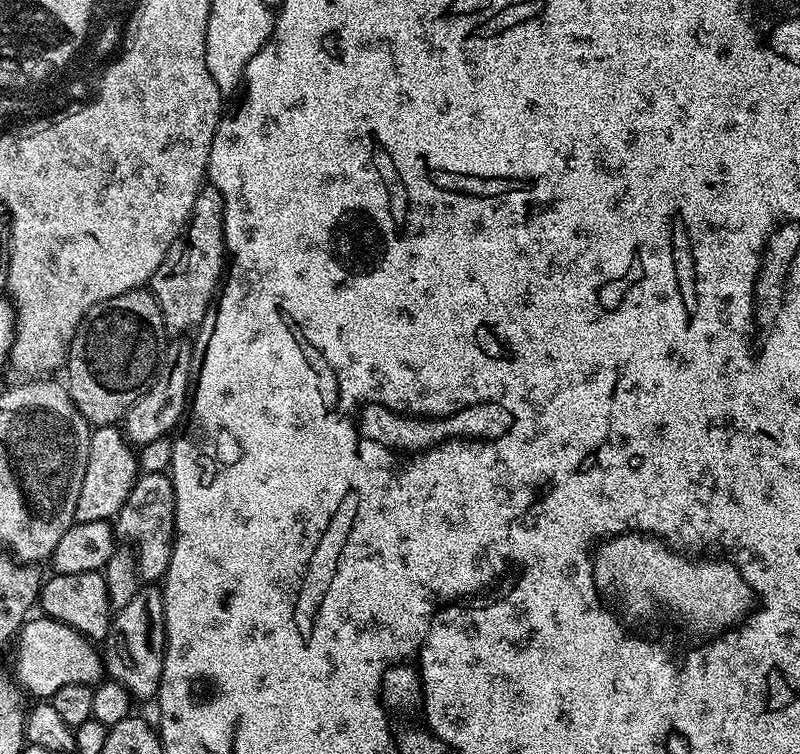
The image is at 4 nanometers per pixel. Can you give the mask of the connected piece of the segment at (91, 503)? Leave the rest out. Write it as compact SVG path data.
M102 424L91 429L90 456L87 459L85 477L82 479L82 494L78 494L78 506L74 506L75 523L112 522L122 510L130 490L138 477L138 456L129 444L123 431L111 424Z

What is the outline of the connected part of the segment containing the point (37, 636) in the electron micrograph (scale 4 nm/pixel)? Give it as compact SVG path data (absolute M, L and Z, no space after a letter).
M43 614L37 615L37 617L37 620L35 618L25 620L14 640L14 645L16 644L16 672L14 668L14 679L17 685L29 697L50 698L54 694L58 694L58 690L62 690L62 686L70 686L71 684L95 686L101 683L105 670L104 661L97 645L93 641L85 639L80 632L74 631L57 620L51 620Z

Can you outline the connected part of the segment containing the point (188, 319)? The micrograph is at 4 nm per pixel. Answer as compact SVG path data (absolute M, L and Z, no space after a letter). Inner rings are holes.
M211 186L201 188L187 216L188 225L183 225L180 237L172 243L166 258L162 258L162 266L154 270L150 281L150 291L162 310L164 330L168 334L188 332L203 322L226 268L224 199L220 191Z

